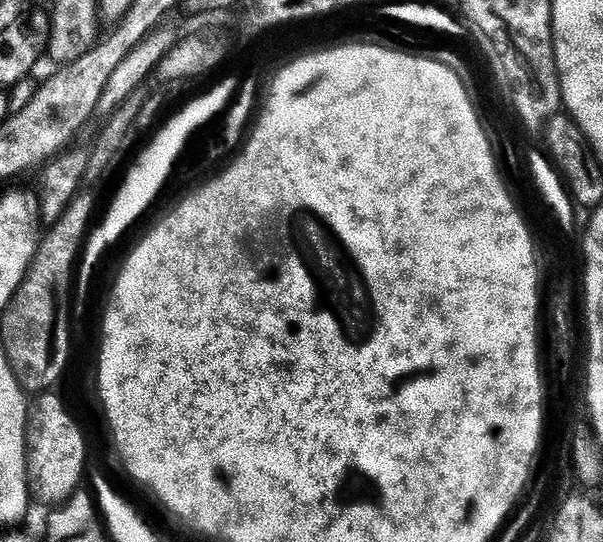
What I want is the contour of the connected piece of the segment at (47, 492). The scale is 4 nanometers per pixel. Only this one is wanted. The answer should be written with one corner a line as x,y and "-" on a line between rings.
43,401
38,411
29,409
26,421
26,483
39,505
45,500
60,500
78,479
82,462
82,442
77,428
70,424
55,401

